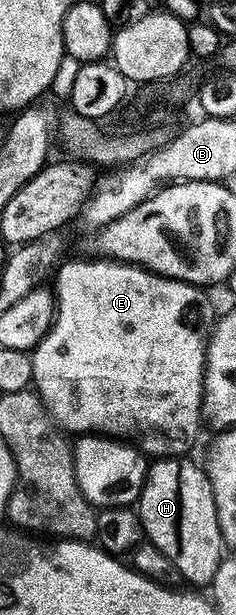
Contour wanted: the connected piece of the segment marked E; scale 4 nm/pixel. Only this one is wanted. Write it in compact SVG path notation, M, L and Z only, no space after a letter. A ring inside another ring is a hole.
M99 256L88 258L80 258L77 262L66 264L64 262L55 271L55 318L48 334L31 351L33 362L31 385L57 425L73 435L107 434L113 438L122 438L139 446L145 455L156 458L187 455L188 449L195 444L196 437L200 434L200 422L202 423L204 412L204 367L208 360L208 339L212 327L218 321L218 310L212 307L212 302L208 299L209 291L182 280L163 278L153 270L143 270L140 266L132 266L128 262L118 262Z

